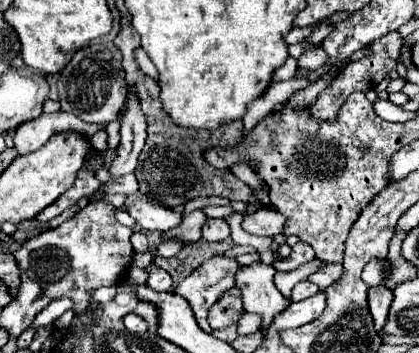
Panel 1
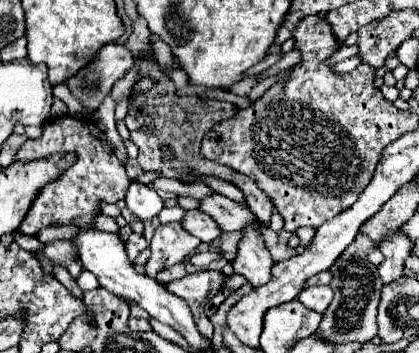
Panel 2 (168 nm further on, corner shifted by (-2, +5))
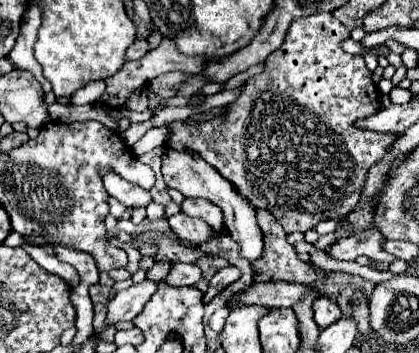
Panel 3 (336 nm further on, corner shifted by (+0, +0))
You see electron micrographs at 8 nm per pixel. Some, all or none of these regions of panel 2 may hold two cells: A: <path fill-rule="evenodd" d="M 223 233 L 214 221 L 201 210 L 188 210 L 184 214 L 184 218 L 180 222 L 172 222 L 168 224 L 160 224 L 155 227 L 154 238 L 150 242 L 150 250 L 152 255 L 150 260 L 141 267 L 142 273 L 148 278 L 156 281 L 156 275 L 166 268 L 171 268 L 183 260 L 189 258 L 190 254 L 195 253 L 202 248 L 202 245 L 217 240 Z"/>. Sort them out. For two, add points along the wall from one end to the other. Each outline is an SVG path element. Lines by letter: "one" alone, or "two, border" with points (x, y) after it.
A: two, border (180, 222), (189, 233), (198, 237), (204, 243)

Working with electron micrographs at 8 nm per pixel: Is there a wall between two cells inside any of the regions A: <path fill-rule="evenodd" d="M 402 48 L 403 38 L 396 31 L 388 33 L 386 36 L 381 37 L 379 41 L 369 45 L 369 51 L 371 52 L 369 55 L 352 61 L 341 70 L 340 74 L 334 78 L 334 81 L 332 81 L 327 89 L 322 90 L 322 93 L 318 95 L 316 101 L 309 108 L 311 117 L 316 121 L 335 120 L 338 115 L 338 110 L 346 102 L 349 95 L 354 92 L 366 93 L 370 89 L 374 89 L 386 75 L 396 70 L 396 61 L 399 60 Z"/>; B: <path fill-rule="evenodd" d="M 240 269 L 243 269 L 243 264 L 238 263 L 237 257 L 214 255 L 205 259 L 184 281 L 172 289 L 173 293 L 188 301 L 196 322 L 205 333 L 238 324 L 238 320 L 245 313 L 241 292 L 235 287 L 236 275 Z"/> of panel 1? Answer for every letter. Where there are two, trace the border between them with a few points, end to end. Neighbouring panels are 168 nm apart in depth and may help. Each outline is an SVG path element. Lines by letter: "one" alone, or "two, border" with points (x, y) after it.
A: one
B: two, border (234, 287), (232, 286), (228, 289), (208, 309), (206, 317), (212, 329)

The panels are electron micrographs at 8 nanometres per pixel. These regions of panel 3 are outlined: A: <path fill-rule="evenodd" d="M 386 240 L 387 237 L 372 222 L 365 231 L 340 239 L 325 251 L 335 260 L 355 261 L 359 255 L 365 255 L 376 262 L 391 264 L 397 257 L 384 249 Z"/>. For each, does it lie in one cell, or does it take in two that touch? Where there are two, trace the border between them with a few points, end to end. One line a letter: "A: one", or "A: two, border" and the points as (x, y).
A: one

